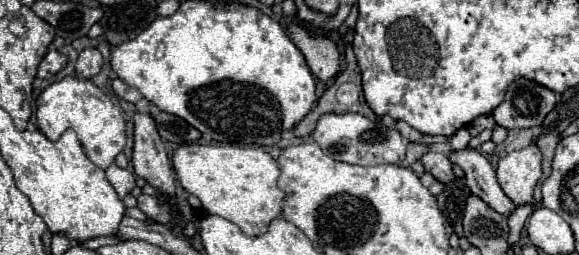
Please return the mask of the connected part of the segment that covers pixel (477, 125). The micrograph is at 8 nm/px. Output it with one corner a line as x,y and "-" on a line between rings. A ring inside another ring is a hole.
482,115
477,117
472,123
468,126
468,131
471,136
478,136
486,128
494,128
496,123
492,115

